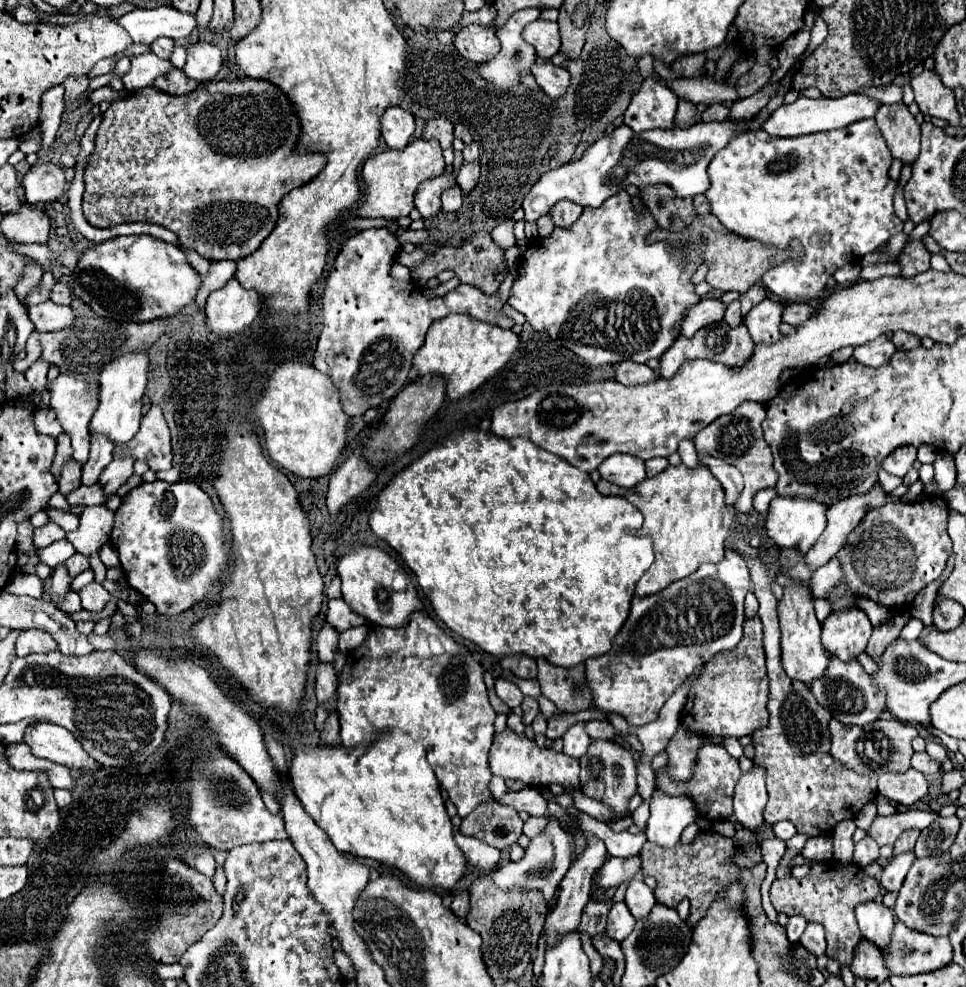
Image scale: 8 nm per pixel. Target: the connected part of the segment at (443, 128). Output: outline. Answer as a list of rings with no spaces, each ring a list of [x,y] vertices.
[[[438,117],[438,119],[428,119],[424,123],[424,131],[422,131],[422,139],[436,139],[442,149],[450,147],[452,145],[452,123],[444,117]]]

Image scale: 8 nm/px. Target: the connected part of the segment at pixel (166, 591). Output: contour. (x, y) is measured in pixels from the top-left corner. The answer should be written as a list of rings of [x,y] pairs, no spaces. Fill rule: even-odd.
[[[156,479],[152,483],[140,483],[124,497],[120,509],[116,511],[110,541],[118,549],[128,585],[152,601],[160,615],[178,615],[194,603],[200,603],[212,589],[218,591],[222,577],[230,567],[222,517],[216,513],[212,499],[190,481],[166,483]]]

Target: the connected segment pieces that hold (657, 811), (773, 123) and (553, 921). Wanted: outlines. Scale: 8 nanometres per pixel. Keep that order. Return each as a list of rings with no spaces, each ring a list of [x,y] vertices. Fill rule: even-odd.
[[[654,791],[650,801],[650,819],[646,827],[648,841],[660,847],[674,847],[680,841],[682,831],[696,821],[696,807],[686,795],[672,797],[662,791]]]
[[[852,93],[852,95],[844,95],[840,99],[808,99],[808,97],[800,97],[798,101],[794,101],[792,105],[782,105],[778,107],[762,125],[762,129],[772,135],[772,137],[800,137],[800,135],[808,135],[808,133],[818,133],[818,131],[830,131],[830,129],[840,129],[846,127],[854,121],[860,121],[864,117],[874,117],[876,109],[880,107],[878,101],[868,99],[864,95]]]
[[[586,835],[586,847],[584,847],[582,855],[574,859],[572,867],[570,867],[568,873],[564,875],[564,879],[562,879],[562,883],[560,883],[560,897],[558,897],[558,903],[556,903],[556,907],[550,911],[550,915],[546,917],[548,945],[556,941],[556,935],[578,929],[582,909],[584,909],[584,905],[586,905],[588,899],[590,899],[588,895],[590,895],[592,875],[598,871],[600,865],[604,865],[606,859],[608,859],[608,851],[606,851],[606,847],[604,847],[604,841],[602,841],[602,839],[596,839],[594,835]]]

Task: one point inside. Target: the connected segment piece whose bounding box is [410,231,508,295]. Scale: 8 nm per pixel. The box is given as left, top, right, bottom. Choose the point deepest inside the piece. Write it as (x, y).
(480, 262)

